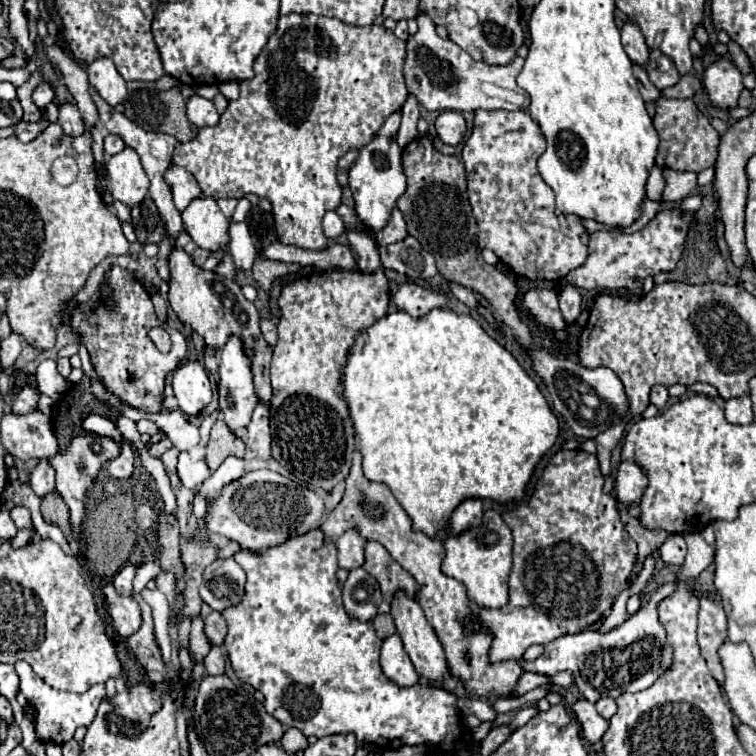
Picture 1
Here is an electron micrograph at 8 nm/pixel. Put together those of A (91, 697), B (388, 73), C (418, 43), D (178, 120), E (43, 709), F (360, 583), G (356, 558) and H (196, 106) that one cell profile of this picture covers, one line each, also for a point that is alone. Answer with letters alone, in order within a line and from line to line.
A E
B
C
D
F
G
H

